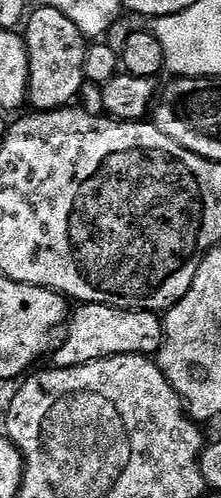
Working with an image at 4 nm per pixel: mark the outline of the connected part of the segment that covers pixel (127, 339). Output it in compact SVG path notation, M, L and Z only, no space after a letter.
M78 304L72 310L67 324L64 326L63 334L65 338L61 341L61 346L57 350L54 348L52 364L58 369L63 367L75 367L83 363L98 361L104 357L114 357L115 355L156 355L161 349L163 339L163 321L156 312L147 309L116 309L110 305L86 305Z

